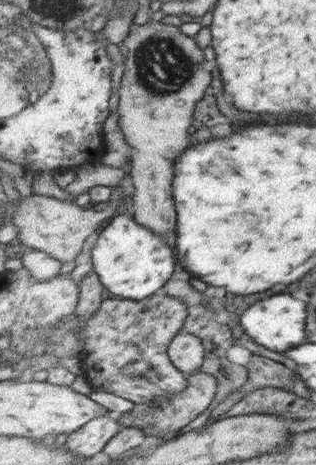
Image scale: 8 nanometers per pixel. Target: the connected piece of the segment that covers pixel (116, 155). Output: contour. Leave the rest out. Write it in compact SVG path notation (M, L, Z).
M117 109L105 123L105 154L101 163L106 166L124 168L130 159L128 151L131 151L131 145L126 141L120 123L120 113Z

